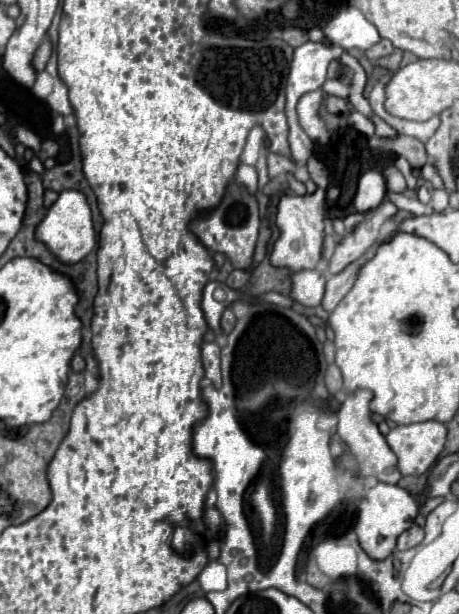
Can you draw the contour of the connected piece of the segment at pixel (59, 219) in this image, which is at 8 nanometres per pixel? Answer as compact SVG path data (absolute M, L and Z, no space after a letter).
M80 190L60 192L54 206L48 208L46 218L40 222L40 226L36 230L36 238L40 242L44 242L56 254L56 258L66 264L74 264L74 262L80 262L82 258L86 258L90 254L90 250L96 246L96 232L94 232L92 212L90 212L86 196Z

